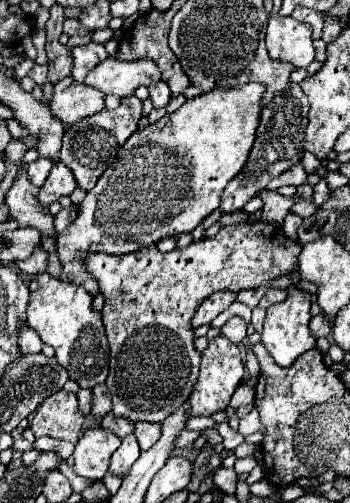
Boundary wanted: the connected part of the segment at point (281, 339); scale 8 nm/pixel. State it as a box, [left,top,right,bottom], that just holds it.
[262,286,316,366]

